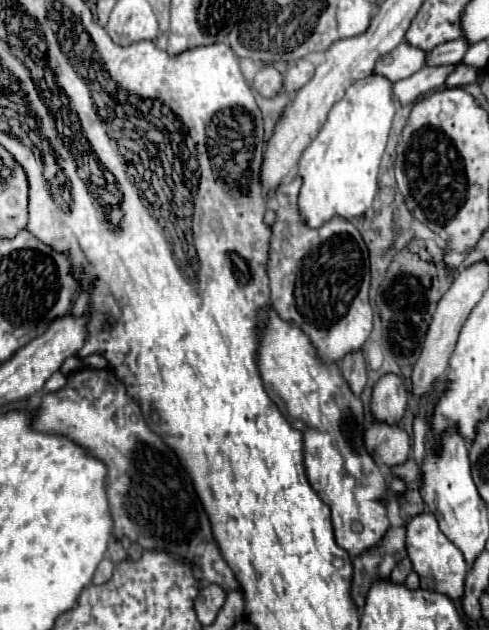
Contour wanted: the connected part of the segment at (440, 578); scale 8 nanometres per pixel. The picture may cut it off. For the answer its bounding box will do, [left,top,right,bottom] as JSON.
[404,512,468,600]

